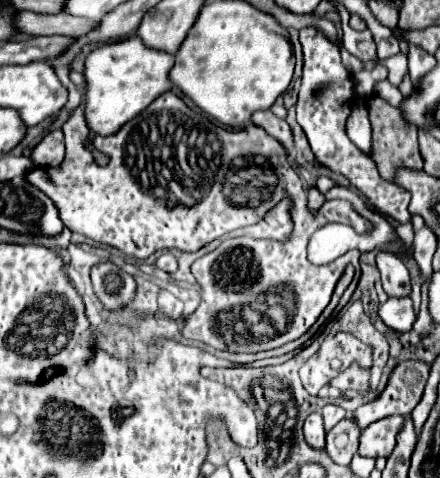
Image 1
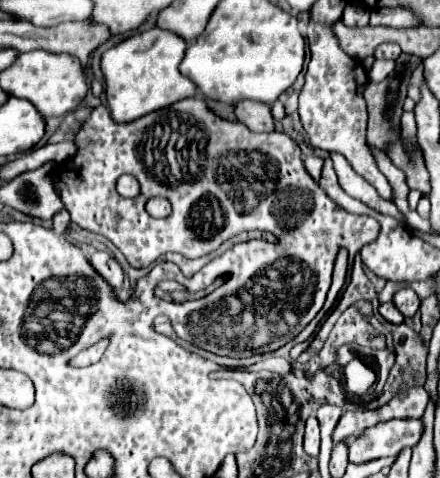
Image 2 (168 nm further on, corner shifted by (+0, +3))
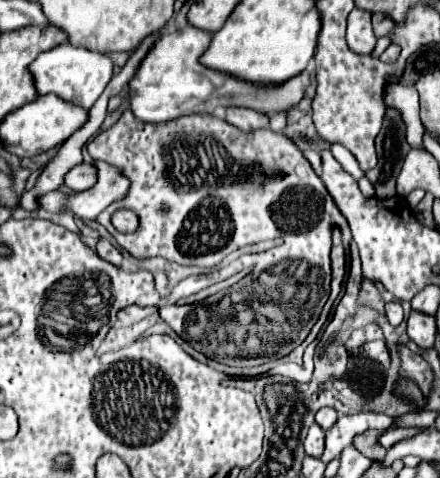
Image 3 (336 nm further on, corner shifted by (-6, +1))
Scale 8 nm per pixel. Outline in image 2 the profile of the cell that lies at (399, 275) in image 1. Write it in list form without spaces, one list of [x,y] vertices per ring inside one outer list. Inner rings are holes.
[[[402,287],[394,293],[394,305],[400,309],[400,313],[404,317],[412,317],[416,313],[416,309],[420,307],[420,299],[410,287]]]

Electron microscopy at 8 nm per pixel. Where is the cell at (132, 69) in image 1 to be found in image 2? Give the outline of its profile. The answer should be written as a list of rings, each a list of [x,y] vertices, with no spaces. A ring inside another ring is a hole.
[[[152,27],[120,41],[116,47],[102,53],[100,69],[106,81],[104,93],[110,115],[116,123],[128,123],[132,119],[138,119],[156,109],[170,107],[172,103],[198,93],[196,85],[178,71],[178,65],[184,57],[184,49],[186,43],[178,35]]]

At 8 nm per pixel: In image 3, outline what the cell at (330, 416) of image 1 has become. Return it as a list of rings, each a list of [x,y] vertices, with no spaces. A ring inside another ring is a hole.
[[[322,407],[322,409],[316,413],[316,423],[318,423],[324,431],[328,431],[328,429],[336,423],[336,419],[338,419],[338,415],[336,415],[336,411],[334,411],[332,407]]]

